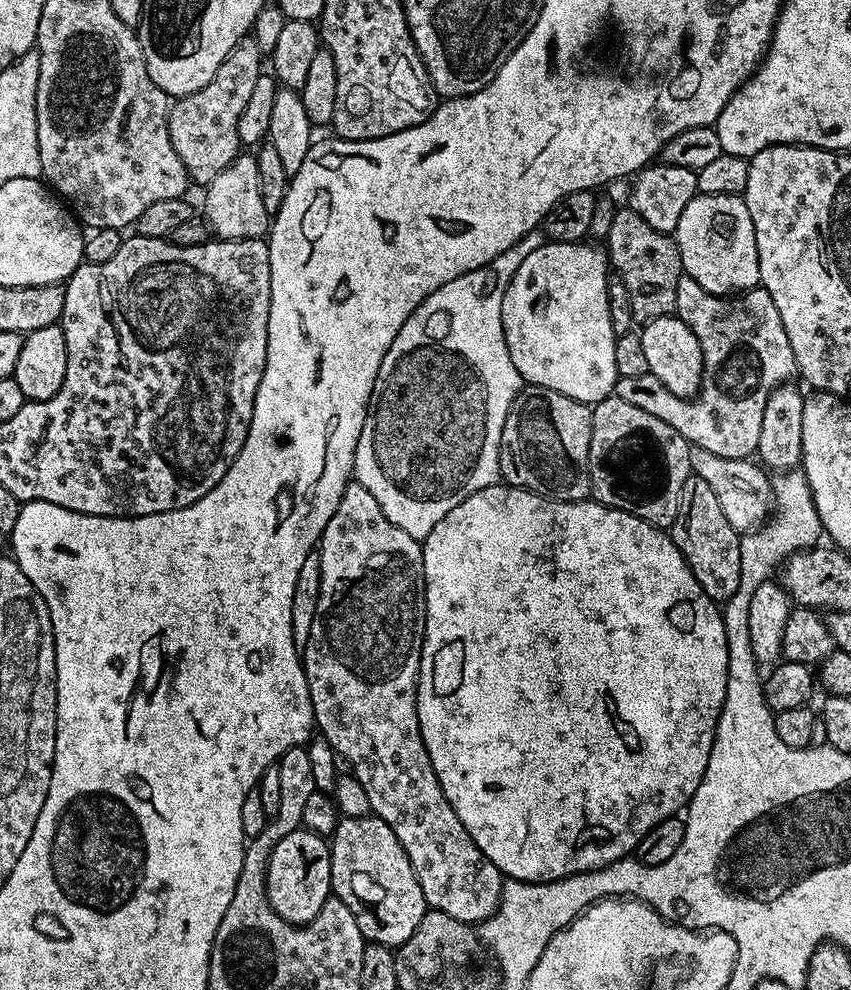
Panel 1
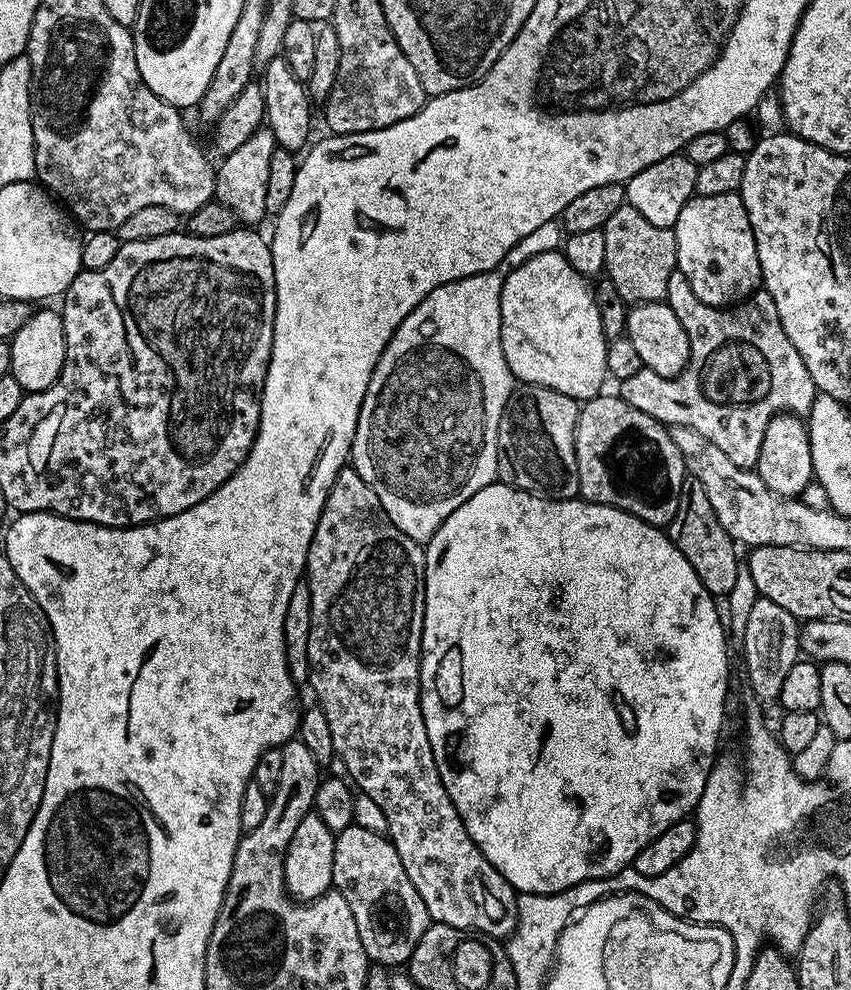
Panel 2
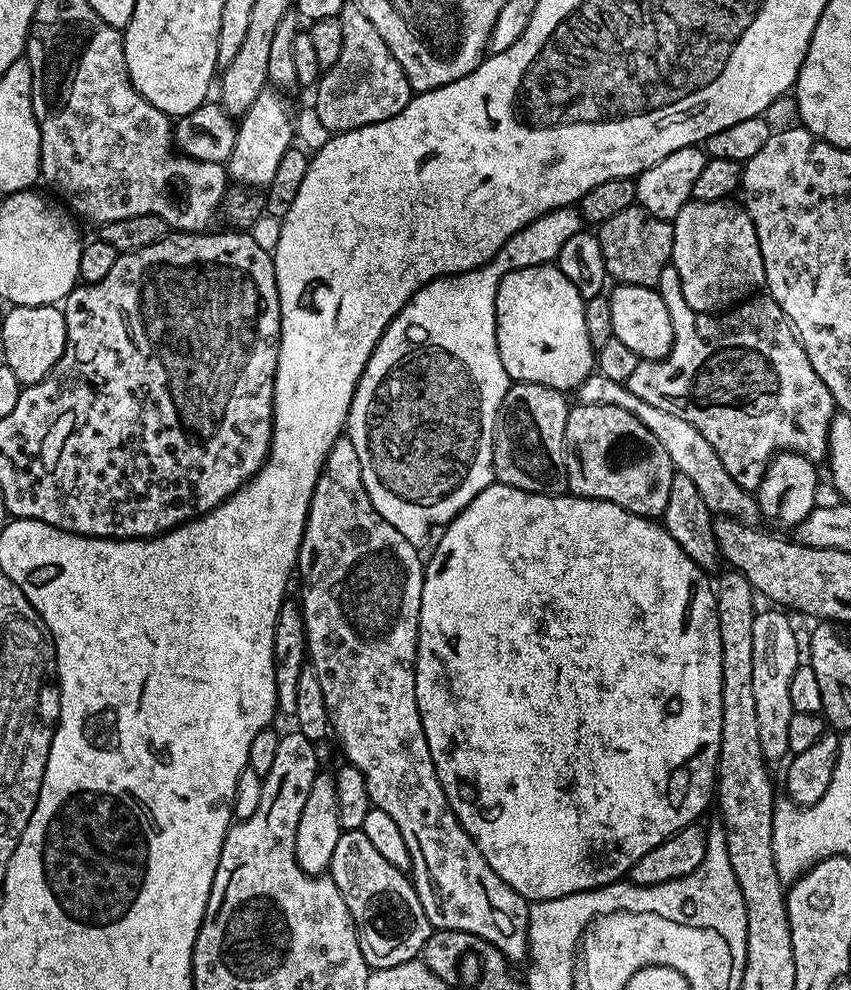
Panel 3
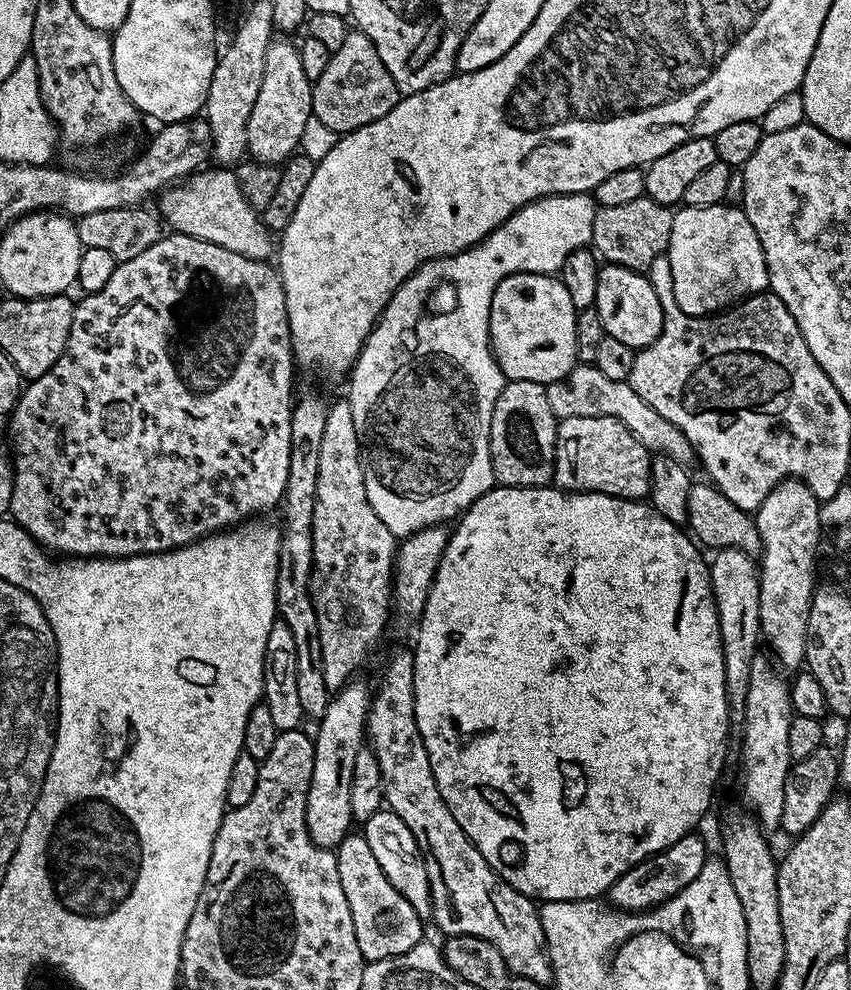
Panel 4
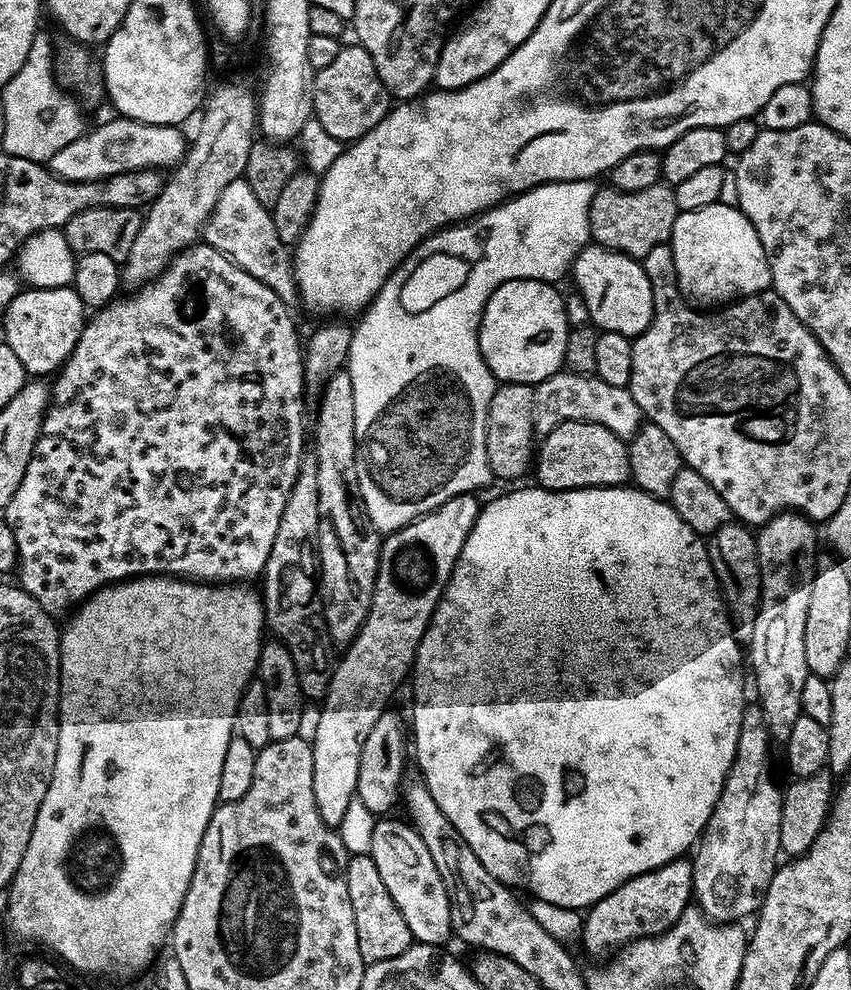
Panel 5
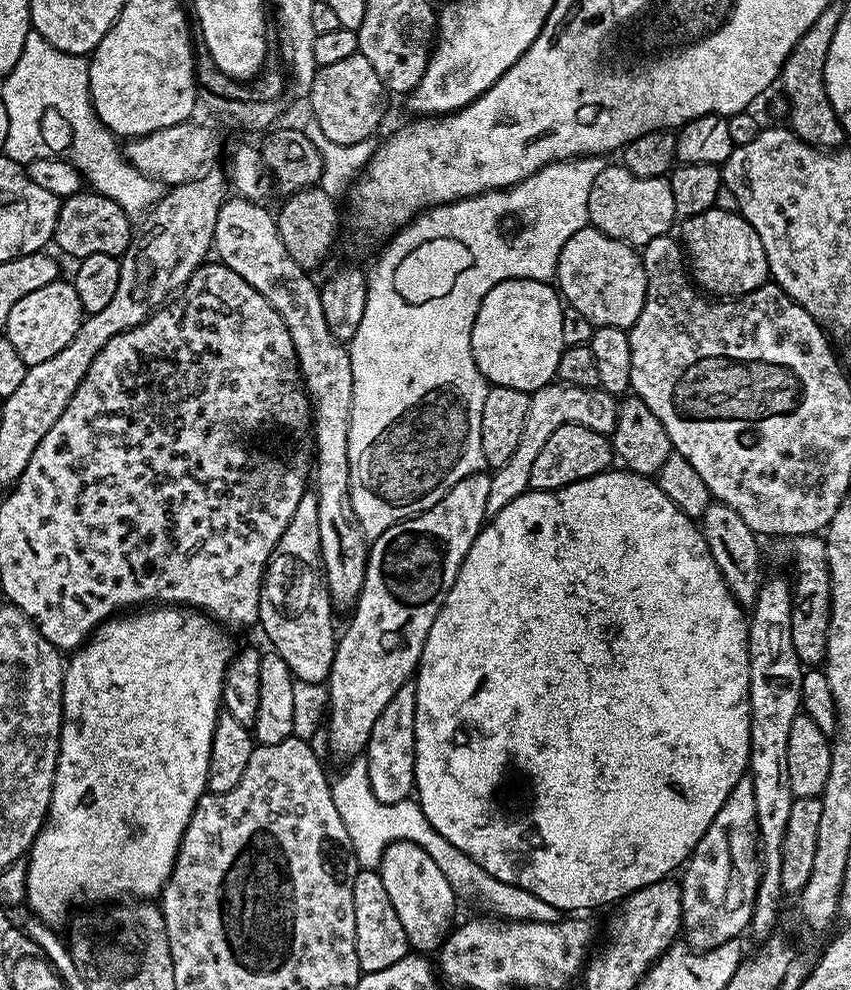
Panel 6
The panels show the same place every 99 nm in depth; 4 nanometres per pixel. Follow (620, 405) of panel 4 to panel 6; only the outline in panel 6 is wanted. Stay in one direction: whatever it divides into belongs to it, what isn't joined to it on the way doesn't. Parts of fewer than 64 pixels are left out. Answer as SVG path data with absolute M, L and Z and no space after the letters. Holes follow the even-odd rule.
M553 382L531 393L528 397L530 410L526 410L526 426L522 426L522 438L518 438L518 450L506 458L502 467L491 473L490 495L486 498L486 510L488 516L493 517L502 510L502 506L510 506L514 498L529 491L528 471L534 466L534 458L542 451L546 438L558 430L558 426L577 424L586 426L595 432L610 434L616 428L616 409L618 407L617 397L605 392L603 388L583 388L582 386L570 386Z

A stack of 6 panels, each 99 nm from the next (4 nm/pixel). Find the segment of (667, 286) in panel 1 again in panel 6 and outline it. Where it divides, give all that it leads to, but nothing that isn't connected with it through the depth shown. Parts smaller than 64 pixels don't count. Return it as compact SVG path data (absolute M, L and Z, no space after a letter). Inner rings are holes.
M616 162L609 163L602 170L602 174L594 178L594 186L590 186L589 225L618 242L631 244L637 250L654 242L654 238L669 235L677 220L674 193L670 190L668 178L638 178L638 174L624 167L623 163Z

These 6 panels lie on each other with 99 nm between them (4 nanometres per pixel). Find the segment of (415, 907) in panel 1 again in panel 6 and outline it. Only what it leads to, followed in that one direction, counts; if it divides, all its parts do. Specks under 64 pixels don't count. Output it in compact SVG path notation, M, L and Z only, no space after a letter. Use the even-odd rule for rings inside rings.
M360 870L356 873L354 922L361 973L386 970L386 966L394 966L394 962L409 955L410 945L406 938L406 930L402 930L402 922L398 922L398 910L394 910L394 902L390 902L390 894L386 894L386 886L382 886L379 871Z

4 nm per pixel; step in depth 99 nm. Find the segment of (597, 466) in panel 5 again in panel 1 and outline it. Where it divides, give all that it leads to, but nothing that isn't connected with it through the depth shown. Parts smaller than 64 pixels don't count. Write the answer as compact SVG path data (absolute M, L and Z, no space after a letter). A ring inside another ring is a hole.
M610 395L605 400L599 400L592 408L592 433L590 434L590 482L592 483L591 499L598 504L605 504L608 508L617 508L623 512L634 514L646 522L650 522L655 528L665 530L671 529L674 518L678 518L678 502L682 502L682 486L686 486L689 476L693 475L692 470L692 445L682 434L678 434L673 426L668 426L659 418L654 418L654 414L646 414L646 410L638 410L638 406L633 406L630 402L622 402L622 398Z

